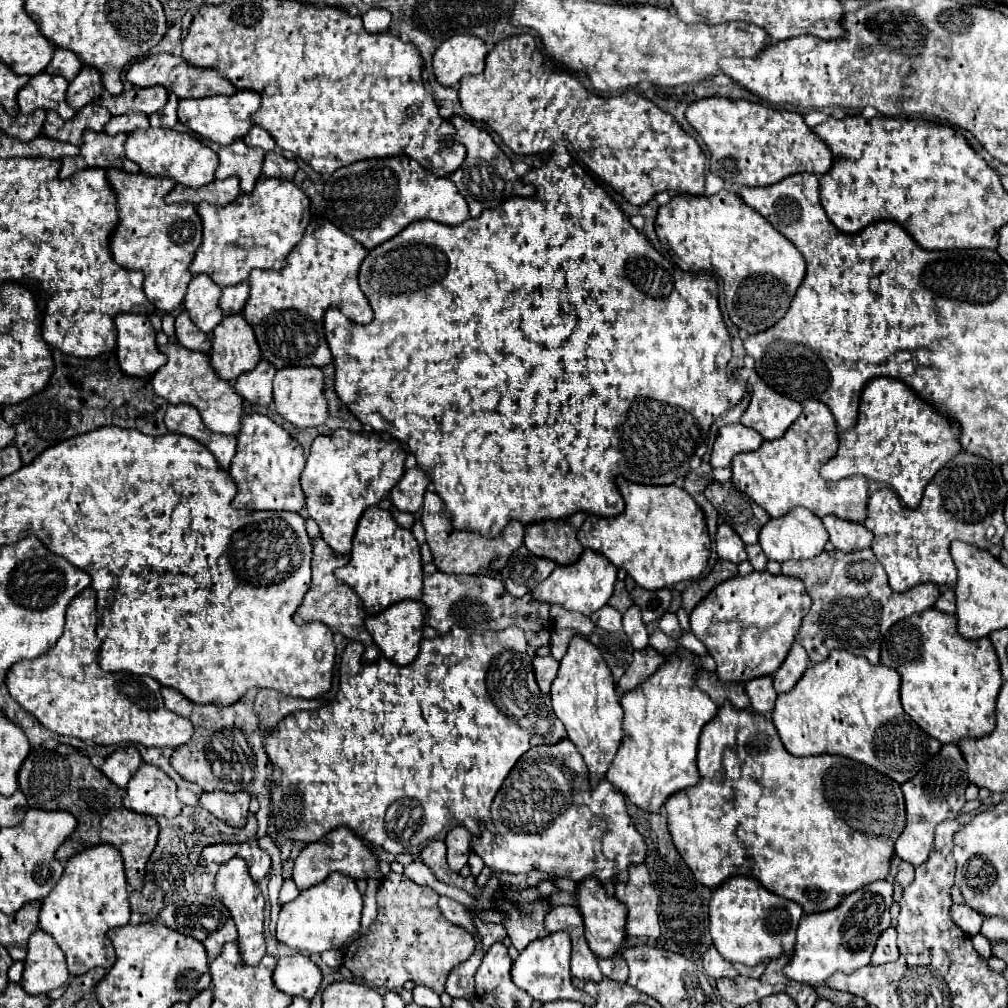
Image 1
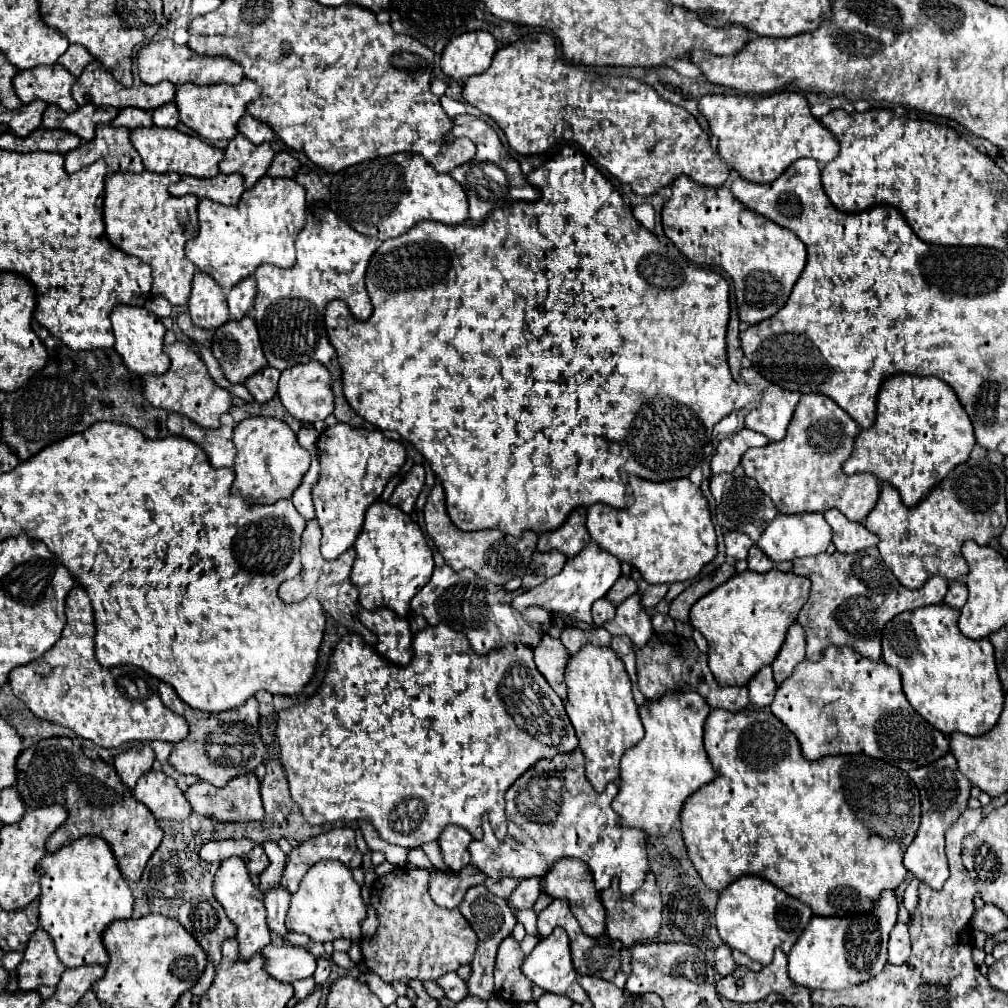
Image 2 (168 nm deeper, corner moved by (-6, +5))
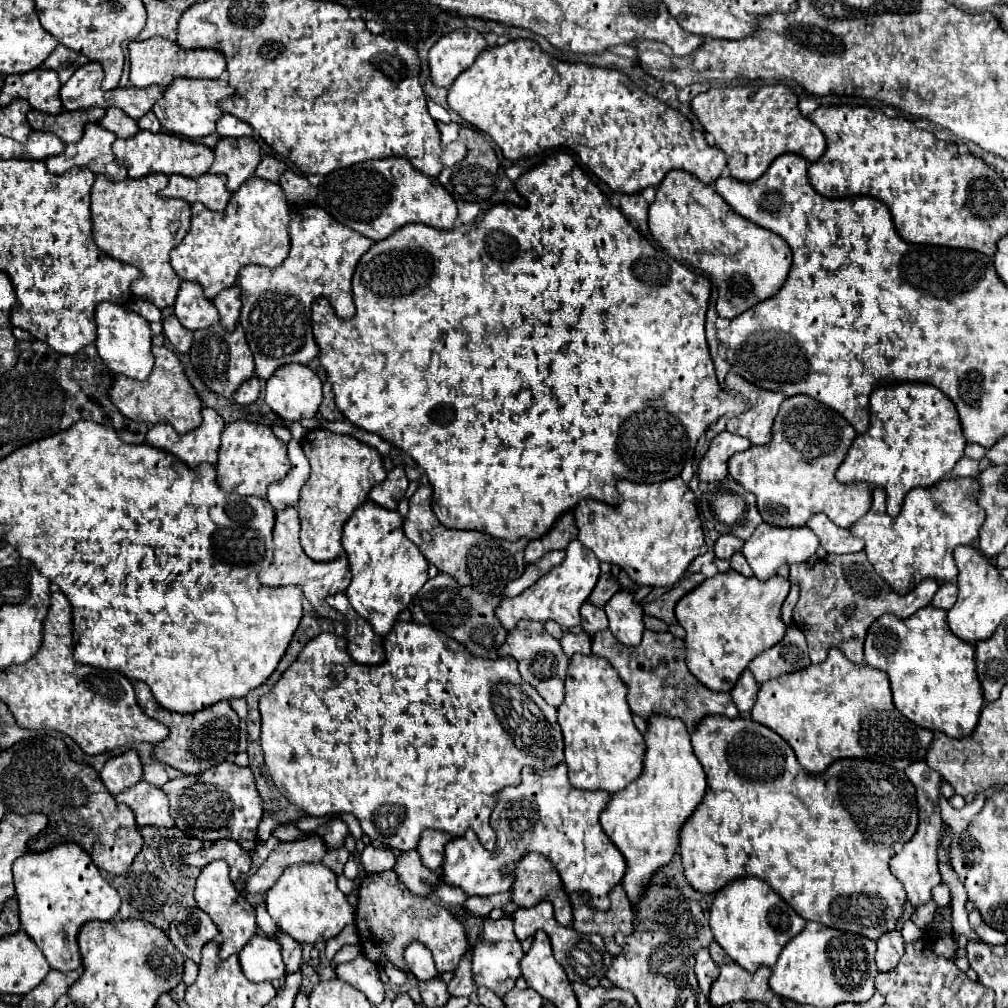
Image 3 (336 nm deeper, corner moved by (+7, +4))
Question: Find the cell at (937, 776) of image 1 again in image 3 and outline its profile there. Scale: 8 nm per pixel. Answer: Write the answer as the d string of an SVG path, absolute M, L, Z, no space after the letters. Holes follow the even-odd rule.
M924 761L912 763L906 771L908 779L912 781L914 789L916 789L916 803L918 803L918 829L916 835L904 845L904 849L894 855L890 859L890 871L892 875L904 885L906 889L906 897L910 905L924 905L932 899L932 889L940 883L940 871L938 871L938 857L936 857L936 849L938 849L938 841L942 835L942 819L940 819L940 787L942 787L942 777L932 771Z

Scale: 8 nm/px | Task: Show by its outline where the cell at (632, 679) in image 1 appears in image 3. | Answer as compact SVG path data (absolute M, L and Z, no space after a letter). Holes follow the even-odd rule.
M606 629L594 635L592 641L592 653L598 657L604 657L612 663L612 667L618 671L620 679L624 681L628 689L628 705L634 713L640 717L648 717L652 713L668 715L668 717L680 717L688 729L692 731L694 725L704 715L724 715L724 717L738 717L738 709L732 703L730 693L714 693L706 687L702 687L700 681L688 671L686 667L686 645L682 639L674 637L672 633L654 633L644 631L642 643L636 647L626 647Z

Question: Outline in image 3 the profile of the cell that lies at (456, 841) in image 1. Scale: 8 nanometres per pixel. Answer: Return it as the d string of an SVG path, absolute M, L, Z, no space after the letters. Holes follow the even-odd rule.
M424 831L420 843L418 843L418 851L422 855L422 863L426 867L430 867L434 873L442 871L444 865L444 847L446 843L454 839L452 835L444 835L444 831Z

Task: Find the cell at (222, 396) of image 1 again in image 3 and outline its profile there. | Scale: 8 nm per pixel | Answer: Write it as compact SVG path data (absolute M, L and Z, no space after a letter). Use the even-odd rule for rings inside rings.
M162 345L162 347L152 347L152 353L156 357L154 369L148 379L136 381L124 375L118 375L114 385L112 385L112 403L122 411L122 415L128 415L128 419L136 421L146 421L146 423L170 423L178 433L188 433L200 427L202 423L202 401L192 387L192 383L186 377L186 371L176 357L176 353Z

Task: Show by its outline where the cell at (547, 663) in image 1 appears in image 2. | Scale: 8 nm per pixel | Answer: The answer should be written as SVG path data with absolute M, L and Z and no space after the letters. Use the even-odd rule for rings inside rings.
M545 634L545 638L541 638L541 642L539 642L539 646L533 648L533 654L535 654L537 670L545 676L545 680L557 692L557 696L565 700L567 698L565 666L569 664L569 658L571 658L567 648L561 644L561 640Z

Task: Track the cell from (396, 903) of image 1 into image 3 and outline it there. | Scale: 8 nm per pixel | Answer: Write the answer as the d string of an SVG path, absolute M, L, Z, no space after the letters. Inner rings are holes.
M394 871L372 873L362 879L356 905L356 929L360 935L360 951L364 957L368 957L378 967L384 967L386 961L390 961L405 974L409 968L404 961L404 949L412 943L422 943L432 951L436 969L440 973L454 971L460 957L468 949L464 927L456 919L456 915L428 899L416 899L416 895L400 885Z

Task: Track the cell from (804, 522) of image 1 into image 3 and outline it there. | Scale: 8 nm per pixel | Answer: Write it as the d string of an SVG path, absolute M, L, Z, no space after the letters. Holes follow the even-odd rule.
M762 523L760 527L756 527L754 535L744 543L742 553L748 561L748 565L752 567L754 575L758 579L770 579L772 575L776 575L780 565L792 565L792 563L802 563L806 559L810 559L818 549L818 537L810 527L772 527L768 523Z

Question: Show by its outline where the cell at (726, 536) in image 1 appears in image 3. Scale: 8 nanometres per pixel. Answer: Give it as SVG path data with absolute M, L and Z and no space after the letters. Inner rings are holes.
M722 535L716 545L714 545L714 553L718 559L730 559L736 551L740 551L744 545L744 541L736 539L734 535Z

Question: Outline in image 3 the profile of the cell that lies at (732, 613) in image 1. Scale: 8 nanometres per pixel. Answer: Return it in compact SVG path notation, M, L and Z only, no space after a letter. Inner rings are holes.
M730 569L726 573L718 573L712 579L706 579L704 583L700 583L700 587L696 587L696 591L690 591L684 599L680 599L680 603L676 605L676 619L686 629L684 641L688 669L692 671L692 675L712 691L730 691L748 663L784 637L786 625L780 617L780 607L788 593L790 581L780 575L774 575L768 581L760 581L756 577L744 577Z

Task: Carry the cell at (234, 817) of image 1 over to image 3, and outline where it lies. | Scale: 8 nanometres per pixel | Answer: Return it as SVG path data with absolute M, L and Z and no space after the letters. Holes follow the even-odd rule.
M220 763L198 777L184 775L180 779L168 781L162 791L170 799L170 813L176 827L190 837L204 841L232 839L246 851L256 847L256 831L262 819L264 807L256 791L254 775L248 767L238 767L236 763Z

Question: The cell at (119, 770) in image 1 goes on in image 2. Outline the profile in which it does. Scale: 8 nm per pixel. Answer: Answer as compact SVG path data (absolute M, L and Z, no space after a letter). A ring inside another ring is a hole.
M143 746L141 750L131 748L131 750L121 752L119 756L115 756L113 766L115 766L115 770L117 770L121 782L125 782L125 786L133 788L133 786L137 784L137 780L139 780L145 772L151 770L153 762L155 762L155 752L153 752L153 748L151 748L151 746Z

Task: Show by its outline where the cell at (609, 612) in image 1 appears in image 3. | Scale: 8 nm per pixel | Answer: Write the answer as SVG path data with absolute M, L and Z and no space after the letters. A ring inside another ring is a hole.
M590 601L584 603L584 607L580 607L580 615L582 615L582 629L590 635L608 629L608 619L602 607L592 605Z

